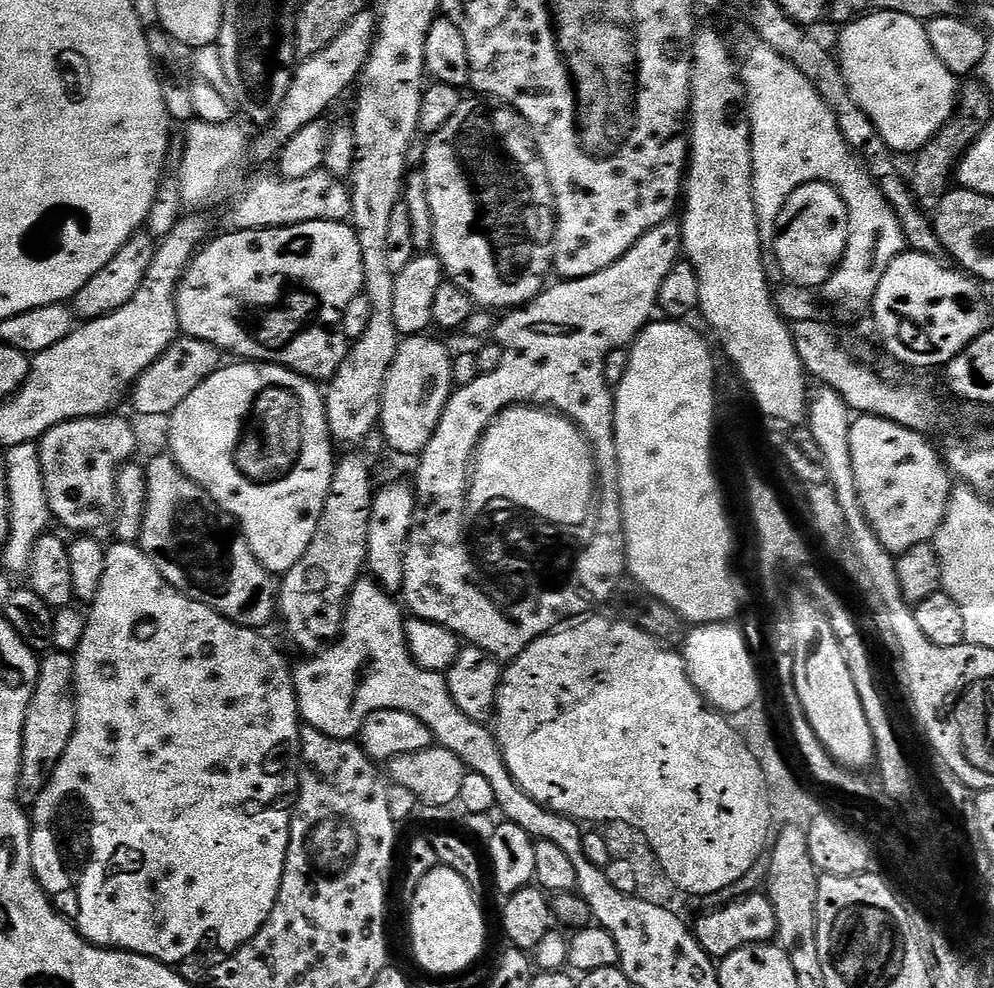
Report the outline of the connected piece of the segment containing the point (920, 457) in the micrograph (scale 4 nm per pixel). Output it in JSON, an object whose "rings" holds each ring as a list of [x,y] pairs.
{"rings":[[[860,414],[852,421],[850,458],[854,462],[854,482],[858,486],[860,505],[874,534],[878,534],[878,542],[893,554],[910,550],[910,546],[929,543],[942,526],[952,496],[954,477],[948,471],[943,455],[928,440],[931,439],[925,433],[898,426],[878,416]]]}

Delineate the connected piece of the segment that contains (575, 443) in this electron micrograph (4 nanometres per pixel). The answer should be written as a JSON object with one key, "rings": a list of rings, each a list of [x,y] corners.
{"rings":[[[512,405],[492,420],[474,453],[467,502],[484,504],[492,496],[508,496],[520,500],[528,508],[574,524],[587,508],[591,491],[592,448],[568,417],[531,405]]]}

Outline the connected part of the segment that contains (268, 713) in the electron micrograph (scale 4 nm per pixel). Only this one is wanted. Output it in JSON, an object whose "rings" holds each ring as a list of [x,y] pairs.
{"rings":[[[112,542],[107,545],[105,554],[105,574],[102,578],[101,586],[98,588],[96,600],[90,604],[87,613],[88,625],[86,634],[82,642],[77,646],[74,653],[76,662],[76,682],[74,691],[76,693],[76,729],[70,738],[70,746],[62,754],[58,766],[52,772],[50,782],[46,786],[44,795],[36,799],[34,807],[31,809],[30,816],[37,825],[46,822],[48,817],[48,801],[55,792],[80,792],[88,796],[88,801],[92,803],[92,809],[96,812],[96,860],[86,878],[86,886],[79,893],[78,903],[84,912],[83,918],[78,922],[78,931],[84,939],[95,944],[97,948],[110,948],[113,950],[123,950],[125,952],[137,952],[140,956],[149,956],[152,960],[159,960],[161,964],[169,966],[180,966],[187,956],[192,956],[204,944],[204,939],[213,932],[216,935],[216,944],[221,948],[221,953],[231,954],[258,934],[258,930],[270,918],[270,914],[276,905],[276,899],[280,893],[280,883],[284,873],[284,863],[288,857],[288,836],[292,833],[292,813],[294,808],[294,789],[298,784],[298,761],[300,760],[300,730],[302,721],[300,718],[300,708],[296,704],[296,688],[292,685],[293,669],[288,668],[284,661],[284,656],[255,628],[243,628],[241,624],[236,624],[233,620],[227,620],[222,614],[218,614],[210,606],[206,606],[197,600],[191,600],[185,592],[180,592],[171,584],[167,578],[154,566],[154,562],[136,544],[121,544]]]}

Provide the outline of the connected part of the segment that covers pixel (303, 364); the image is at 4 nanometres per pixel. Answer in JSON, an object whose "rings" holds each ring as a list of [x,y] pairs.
{"rings":[[[315,220],[314,222],[302,222],[291,224],[281,228],[241,228],[228,230],[225,236],[209,239],[193,256],[188,264],[180,285],[176,288],[176,309],[178,310],[178,322],[183,335],[210,342],[221,353],[233,352],[233,357],[244,362],[267,362],[269,364],[281,364],[291,372],[297,372],[299,376],[305,376],[307,380],[317,382],[331,381],[333,374],[342,366],[350,347],[350,341],[341,330],[340,323],[344,317],[346,306],[354,302],[364,291],[364,267],[362,266],[362,246],[358,246],[358,234],[352,229],[351,223],[343,220]]]}

